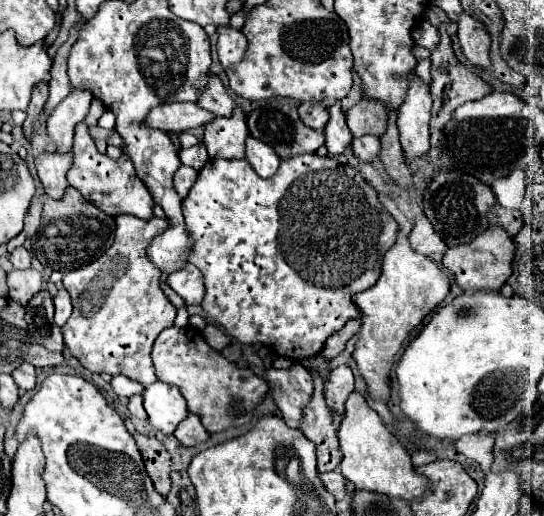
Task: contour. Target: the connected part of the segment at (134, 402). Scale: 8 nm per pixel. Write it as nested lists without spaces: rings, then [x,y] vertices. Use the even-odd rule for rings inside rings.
[[[141,394],[131,396],[127,408],[129,408],[129,412],[131,412],[135,418],[147,418],[147,412],[145,412],[145,408],[143,408],[143,396],[141,396]]]

